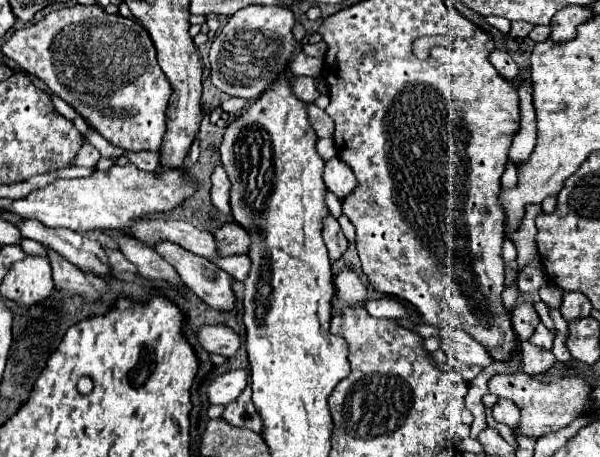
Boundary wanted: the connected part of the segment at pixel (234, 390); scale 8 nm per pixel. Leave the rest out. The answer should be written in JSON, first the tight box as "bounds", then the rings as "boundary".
{"bounds":[208,371,248,405],"boundary":[[[228,371],[218,375],[210,385],[208,385],[208,403],[210,405],[226,405],[230,401],[234,401],[246,387],[248,377],[246,371]]]}

